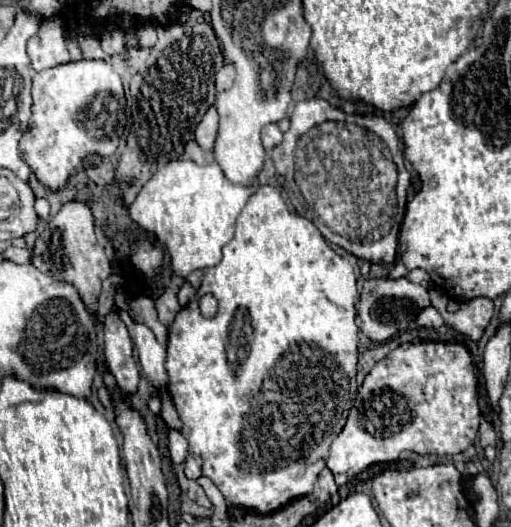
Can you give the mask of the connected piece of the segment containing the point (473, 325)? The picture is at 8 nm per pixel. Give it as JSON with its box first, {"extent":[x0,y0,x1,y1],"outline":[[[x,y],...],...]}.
{"extent":[429,289,494,341],"outline":[[[429,289],[431,305],[438,309],[438,313],[444,317],[444,323],[458,333],[470,337],[472,341],[478,341],[486,329],[486,325],[492,319],[494,303],[486,297],[476,297],[470,301],[464,301],[456,313],[446,311],[446,297],[442,289]]]}

